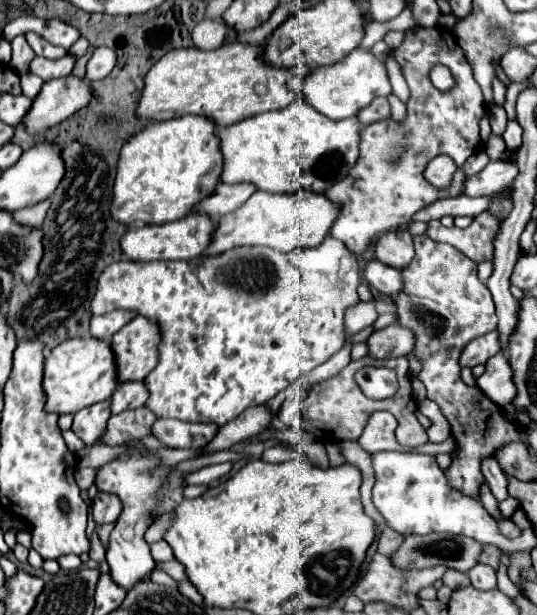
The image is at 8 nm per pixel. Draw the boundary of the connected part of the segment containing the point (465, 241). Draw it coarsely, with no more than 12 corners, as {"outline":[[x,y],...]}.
{"outline":[[482,212],[468,228],[430,222],[428,236],[474,262],[494,260],[500,218]]}

